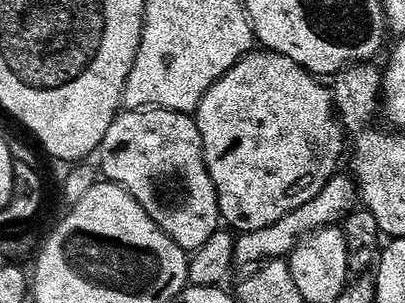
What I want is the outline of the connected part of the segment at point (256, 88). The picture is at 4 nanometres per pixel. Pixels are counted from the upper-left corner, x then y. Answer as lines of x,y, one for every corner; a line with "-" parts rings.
260,50
260,55
248,53
233,64
228,71
222,75
215,84
205,93
199,110
194,112
195,124
199,127
201,141
203,142
203,156
209,169
209,177
217,189
217,201
219,202
219,213
222,222
228,228
236,232
256,231
265,229
276,223
281,217
287,215
287,195
291,195
291,208
297,209
295,205
295,191
287,191
287,183
295,183
295,63
289,57
278,55
276,51

